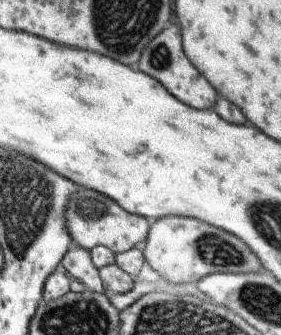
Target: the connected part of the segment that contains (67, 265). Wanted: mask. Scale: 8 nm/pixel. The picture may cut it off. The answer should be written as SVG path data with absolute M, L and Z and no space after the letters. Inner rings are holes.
M72 243L68 253L62 258L61 266L72 280L84 283L86 289L96 293L106 293L99 269L94 265L91 253L87 249Z

